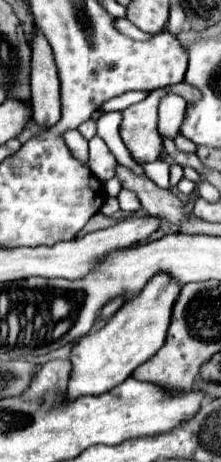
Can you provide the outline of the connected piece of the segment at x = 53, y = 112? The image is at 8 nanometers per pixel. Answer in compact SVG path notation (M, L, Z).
M36 28L32 34L32 118L38 126L50 128L60 120L60 80L58 70L54 64L52 48L48 46L48 40L42 36L42 32Z

